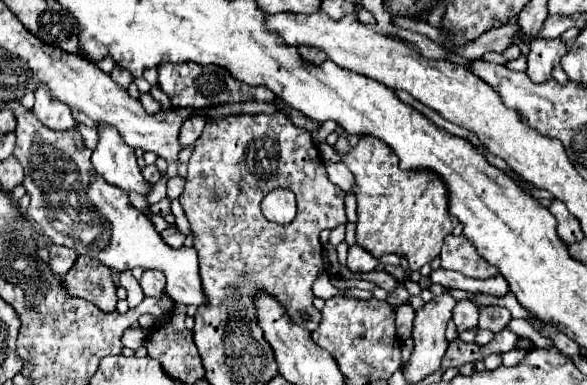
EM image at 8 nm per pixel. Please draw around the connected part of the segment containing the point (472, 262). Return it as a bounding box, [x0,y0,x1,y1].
[439,234,497,280]

